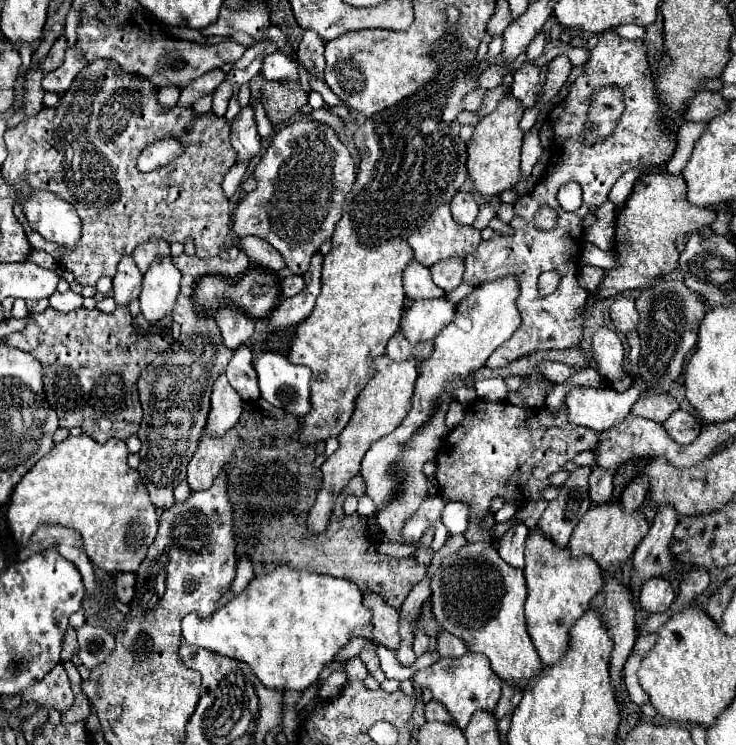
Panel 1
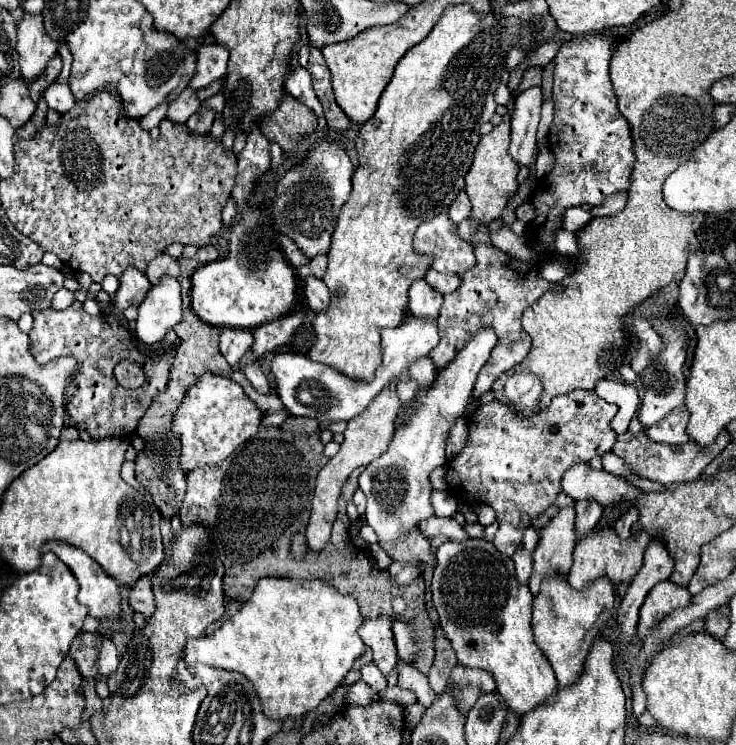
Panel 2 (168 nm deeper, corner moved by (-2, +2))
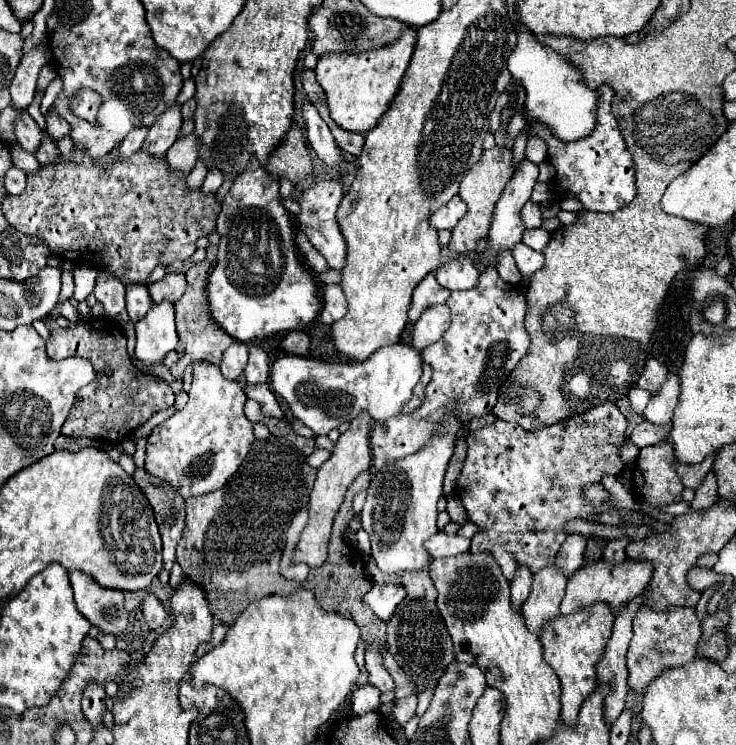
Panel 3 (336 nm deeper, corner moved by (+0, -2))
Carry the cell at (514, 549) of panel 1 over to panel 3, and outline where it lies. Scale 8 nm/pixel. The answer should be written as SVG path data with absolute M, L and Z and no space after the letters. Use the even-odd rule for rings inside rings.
M517 568L513 580L511 580L511 602L521 606L527 596L529 596L529 590L531 590L531 572L529 568Z

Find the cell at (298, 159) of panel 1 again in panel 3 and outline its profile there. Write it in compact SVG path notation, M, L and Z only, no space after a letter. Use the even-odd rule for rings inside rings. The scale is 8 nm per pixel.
M317 178L309 188L305 188L299 196L297 202L301 206L301 212L295 216L295 226L297 230L305 232L309 242L321 252L321 256L329 262L331 268L339 270L345 264L345 240L339 232L339 226L335 222L335 212L343 200L343 184L333 178Z

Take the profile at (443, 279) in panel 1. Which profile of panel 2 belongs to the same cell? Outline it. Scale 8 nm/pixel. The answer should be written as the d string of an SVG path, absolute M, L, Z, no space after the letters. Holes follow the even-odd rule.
M431 268L431 270L427 270L425 280L427 280L427 284L431 284L431 288L433 288L433 290L437 290L437 292L441 292L441 294L449 294L449 292L457 290L457 288L459 288L459 284L461 284L459 276L439 274L439 272L435 272L433 268Z

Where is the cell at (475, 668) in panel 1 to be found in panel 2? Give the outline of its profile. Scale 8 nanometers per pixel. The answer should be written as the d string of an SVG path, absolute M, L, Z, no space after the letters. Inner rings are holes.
M461 664L455 666L455 670L451 674L451 682L457 686L453 690L453 696L455 696L455 700L459 704L459 710L463 714L467 714L473 708L475 700L483 692L493 692L495 690L495 680L489 676L489 672L463 668Z

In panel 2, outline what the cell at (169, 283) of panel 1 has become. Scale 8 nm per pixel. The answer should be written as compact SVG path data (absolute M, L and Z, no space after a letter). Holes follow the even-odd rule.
M167 276L159 286L151 288L139 306L135 332L143 344L159 344L165 334L181 320L181 316L181 286L177 280L171 280L171 276Z

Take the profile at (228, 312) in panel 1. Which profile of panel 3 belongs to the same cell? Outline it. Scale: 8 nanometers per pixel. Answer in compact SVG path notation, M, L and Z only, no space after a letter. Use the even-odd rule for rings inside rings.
M233 342L221 360L221 372L229 380L237 380L243 374L243 368L247 364L247 344L245 342Z

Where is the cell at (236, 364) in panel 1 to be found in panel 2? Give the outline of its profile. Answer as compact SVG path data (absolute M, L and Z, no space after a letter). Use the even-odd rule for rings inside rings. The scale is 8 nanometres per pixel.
M255 362L247 364L247 366L243 368L243 374L249 378L251 386L253 386L259 394L269 394L269 382L267 382L267 378L265 378L265 374L263 374L263 370L261 370L259 364L255 364Z

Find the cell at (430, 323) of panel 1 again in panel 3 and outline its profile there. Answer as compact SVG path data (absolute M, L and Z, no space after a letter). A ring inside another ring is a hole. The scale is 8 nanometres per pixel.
M397 342L379 348L363 364L323 362L303 356L281 356L271 366L271 386L285 398L295 418L309 426L317 436L327 436L329 430L351 422L361 410L369 410L373 420L397 416L403 404L413 396L413 386L421 376L421 352L413 344Z

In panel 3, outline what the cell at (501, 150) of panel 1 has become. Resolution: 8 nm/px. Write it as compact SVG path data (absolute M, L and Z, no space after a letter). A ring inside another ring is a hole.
M491 148L491 150L483 150L481 158L471 166L471 170L465 174L465 178L461 180L461 188L459 188L459 196L461 200L469 206L467 214L463 216L463 220L453 228L453 238L449 242L449 250L453 254L469 254L475 250L475 244L479 238L487 236L489 232L489 224L493 220L493 208L507 184L507 180L513 176L513 156L509 148Z

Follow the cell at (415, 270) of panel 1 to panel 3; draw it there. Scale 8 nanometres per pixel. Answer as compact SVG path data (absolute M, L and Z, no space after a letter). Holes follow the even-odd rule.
M443 304L427 308L413 326L413 346L423 350L425 346L441 340L447 326L449 326L449 308L445 308Z

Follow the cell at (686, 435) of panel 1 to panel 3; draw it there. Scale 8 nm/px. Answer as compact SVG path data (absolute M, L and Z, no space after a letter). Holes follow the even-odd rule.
M641 422L631 432L631 440L633 440L635 446L645 448L645 446L665 442L669 438L669 432L671 432L671 426L655 426L655 424L649 424L649 422Z

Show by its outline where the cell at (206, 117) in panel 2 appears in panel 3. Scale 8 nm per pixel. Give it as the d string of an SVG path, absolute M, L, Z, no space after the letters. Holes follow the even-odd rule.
M193 132L189 136L179 138L167 152L167 162L173 170L181 170L181 172L191 172L195 162L197 162L197 152L199 152L197 138L193 136Z

